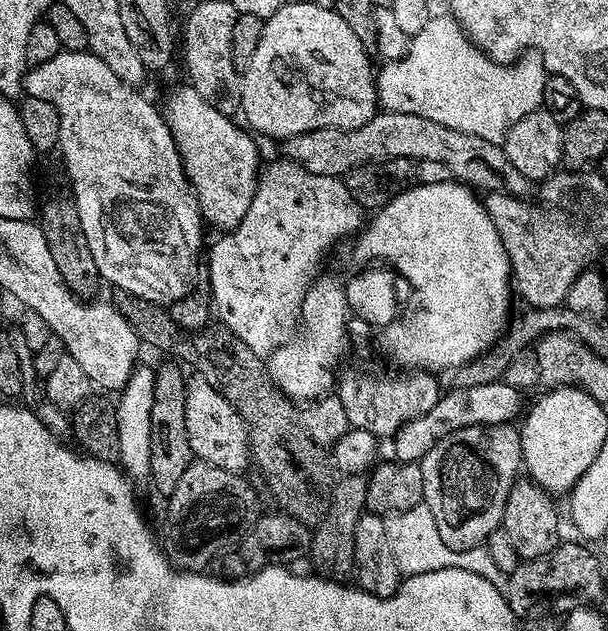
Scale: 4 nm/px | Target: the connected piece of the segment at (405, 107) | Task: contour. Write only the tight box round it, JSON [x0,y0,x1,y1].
[375,16,547,142]

